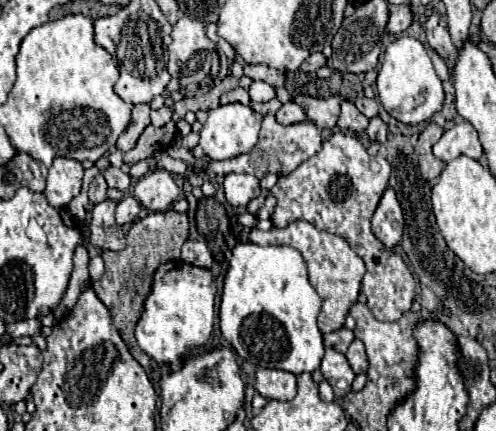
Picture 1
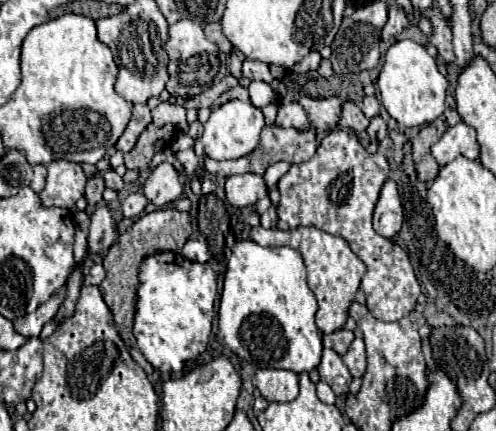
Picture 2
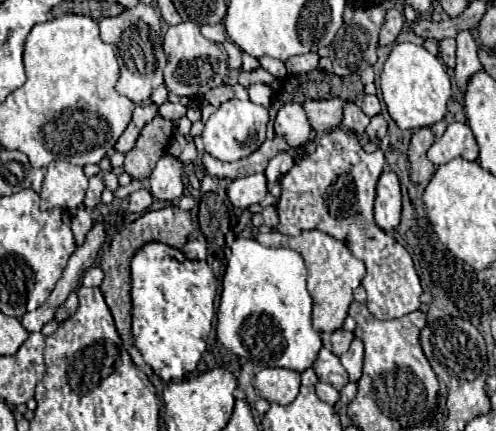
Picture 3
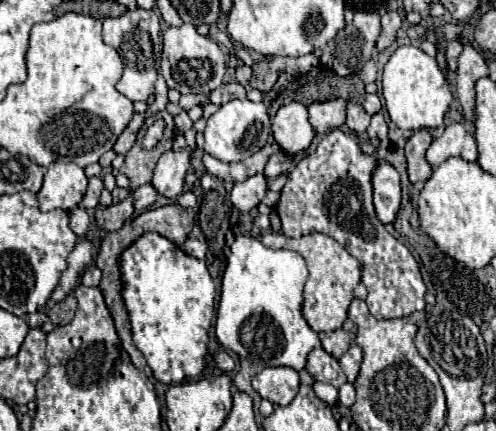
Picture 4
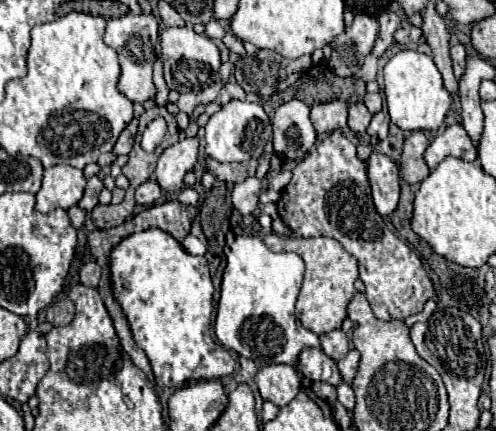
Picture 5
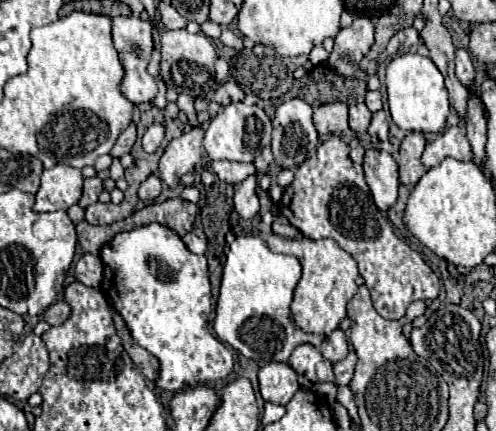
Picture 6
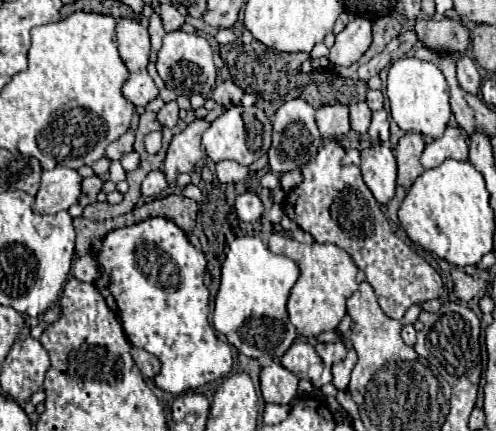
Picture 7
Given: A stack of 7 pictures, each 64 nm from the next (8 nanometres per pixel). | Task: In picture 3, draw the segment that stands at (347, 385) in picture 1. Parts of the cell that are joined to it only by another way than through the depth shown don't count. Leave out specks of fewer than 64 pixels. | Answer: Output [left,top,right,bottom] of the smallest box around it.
[314,348,349,391]

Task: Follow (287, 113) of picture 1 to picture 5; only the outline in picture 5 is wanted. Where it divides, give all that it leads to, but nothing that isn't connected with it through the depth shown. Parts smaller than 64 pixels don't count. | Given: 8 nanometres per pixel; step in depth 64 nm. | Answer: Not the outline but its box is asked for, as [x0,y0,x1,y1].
[274,100,316,164]

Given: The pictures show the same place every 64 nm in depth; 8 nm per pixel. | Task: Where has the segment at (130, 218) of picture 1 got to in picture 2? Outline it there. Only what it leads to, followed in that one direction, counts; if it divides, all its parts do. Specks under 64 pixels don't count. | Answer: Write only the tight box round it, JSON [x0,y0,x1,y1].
[122,192,146,218]

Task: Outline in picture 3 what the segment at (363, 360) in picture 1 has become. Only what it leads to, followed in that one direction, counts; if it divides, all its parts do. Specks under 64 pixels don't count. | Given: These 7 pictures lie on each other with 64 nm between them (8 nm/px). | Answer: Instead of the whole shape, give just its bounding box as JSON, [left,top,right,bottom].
[340,338,364,382]

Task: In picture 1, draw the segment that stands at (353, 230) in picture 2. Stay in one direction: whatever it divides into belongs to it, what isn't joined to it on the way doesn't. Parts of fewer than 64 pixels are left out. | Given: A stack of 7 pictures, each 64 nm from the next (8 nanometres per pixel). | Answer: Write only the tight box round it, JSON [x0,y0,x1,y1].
[270,132,416,320]

